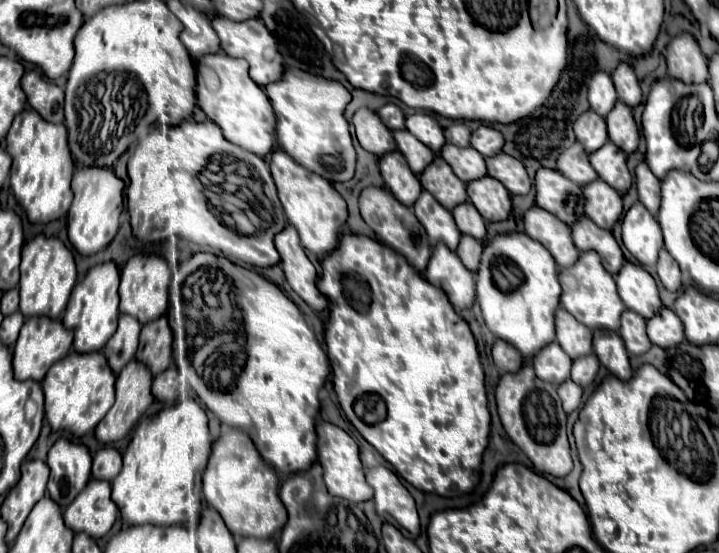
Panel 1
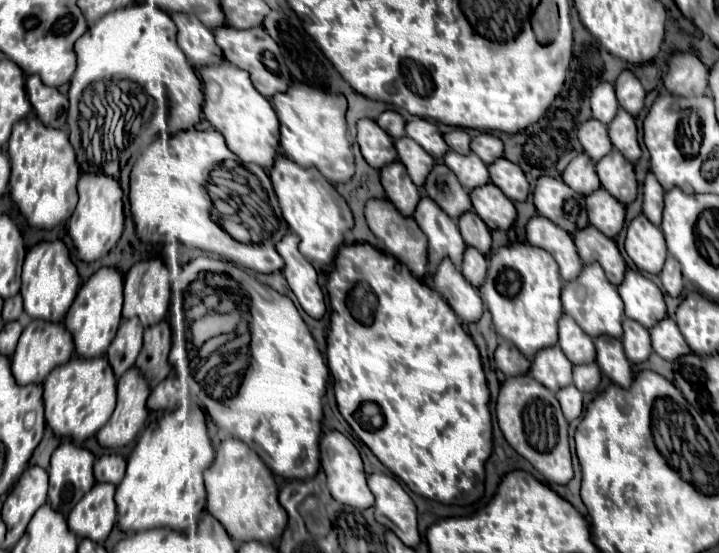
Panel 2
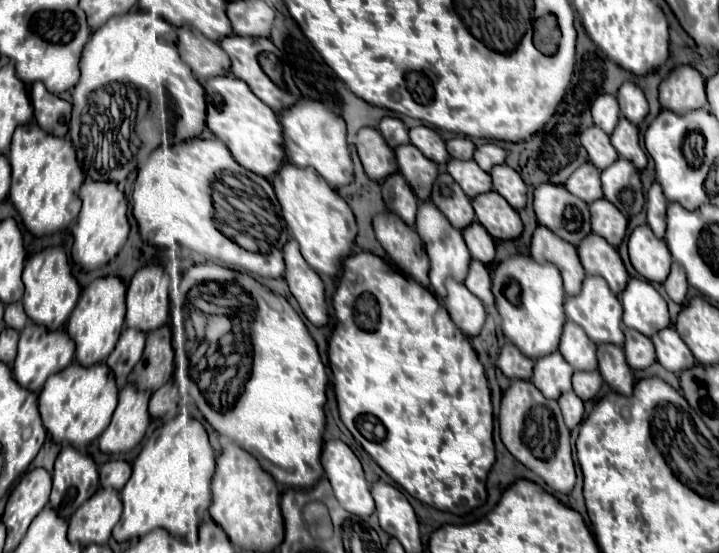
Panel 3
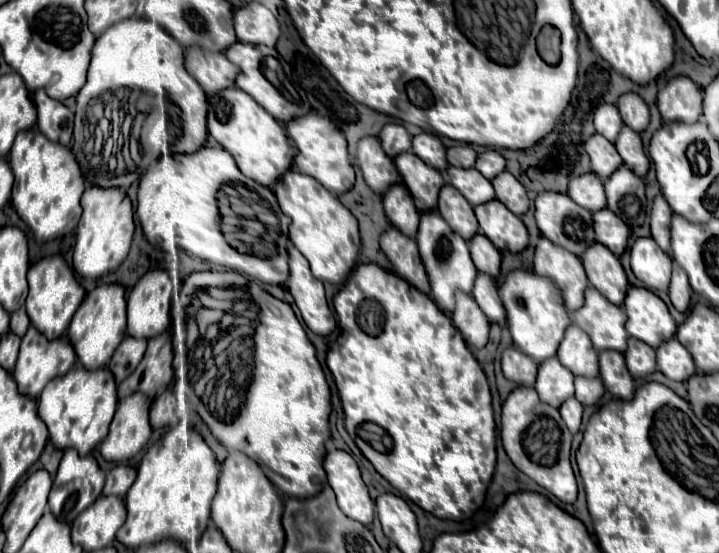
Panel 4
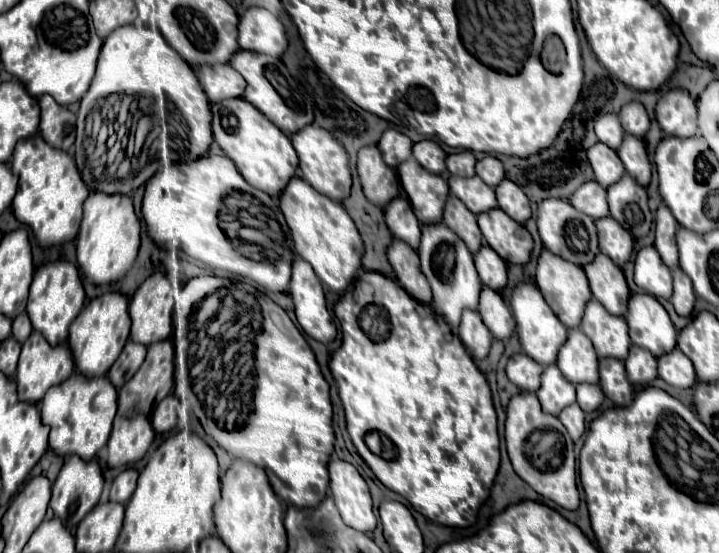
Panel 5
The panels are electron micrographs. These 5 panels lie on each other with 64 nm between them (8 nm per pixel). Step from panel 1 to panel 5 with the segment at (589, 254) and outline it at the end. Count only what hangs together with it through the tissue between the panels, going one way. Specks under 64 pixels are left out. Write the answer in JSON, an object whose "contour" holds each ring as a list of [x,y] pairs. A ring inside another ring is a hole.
{"contour":[[[590,298],[580,322],[580,330],[592,340],[598,356],[624,360],[630,348],[628,324],[622,316],[610,314],[596,298]]]}

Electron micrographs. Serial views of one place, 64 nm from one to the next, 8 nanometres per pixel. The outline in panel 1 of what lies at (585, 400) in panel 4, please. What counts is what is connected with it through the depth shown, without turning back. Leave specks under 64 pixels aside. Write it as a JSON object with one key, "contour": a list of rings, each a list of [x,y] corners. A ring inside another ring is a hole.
{"contour":[[[596,354],[576,358],[572,362],[572,380],[576,380],[576,384],[580,384],[582,388],[590,386],[594,382],[594,378],[596,378],[598,366],[600,366],[600,362],[598,362]]]}

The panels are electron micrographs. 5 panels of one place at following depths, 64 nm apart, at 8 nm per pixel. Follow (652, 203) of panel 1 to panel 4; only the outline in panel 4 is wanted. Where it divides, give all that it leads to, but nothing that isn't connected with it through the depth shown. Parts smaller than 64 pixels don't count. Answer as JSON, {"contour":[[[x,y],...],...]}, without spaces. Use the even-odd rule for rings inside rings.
{"contour":[[[658,194],[650,210],[650,232],[658,242],[658,246],[664,248],[664,252],[668,254],[672,252],[670,250],[670,216],[672,216],[672,208],[668,208],[668,202],[664,200],[664,196]]]}

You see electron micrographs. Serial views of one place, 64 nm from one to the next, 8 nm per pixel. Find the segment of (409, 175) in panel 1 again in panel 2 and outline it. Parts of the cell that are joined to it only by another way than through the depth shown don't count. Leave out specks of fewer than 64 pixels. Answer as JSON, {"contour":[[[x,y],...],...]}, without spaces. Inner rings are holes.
{"contour":[[[394,160],[380,170],[380,176],[388,200],[392,200],[400,212],[408,212],[410,216],[420,200],[420,188],[410,180],[404,164]]]}

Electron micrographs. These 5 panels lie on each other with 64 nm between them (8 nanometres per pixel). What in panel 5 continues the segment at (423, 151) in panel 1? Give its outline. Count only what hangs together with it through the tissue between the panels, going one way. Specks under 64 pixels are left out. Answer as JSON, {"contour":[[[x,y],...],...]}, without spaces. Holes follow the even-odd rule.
{"contour":[[[416,158],[400,162],[398,176],[418,220],[422,224],[442,222],[444,196],[448,196],[446,180],[422,168]]]}

